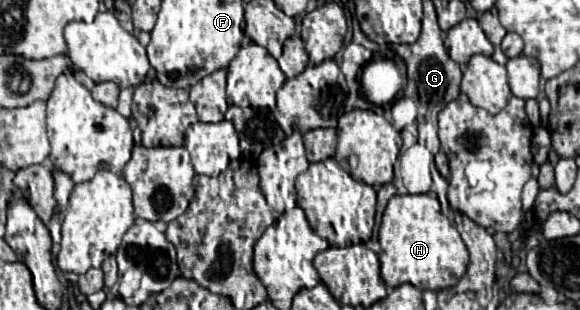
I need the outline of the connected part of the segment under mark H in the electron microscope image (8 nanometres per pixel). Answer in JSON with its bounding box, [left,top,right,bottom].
[379,194,469,290]

